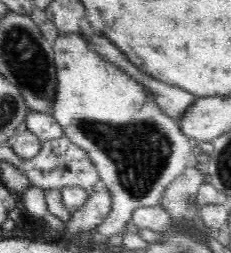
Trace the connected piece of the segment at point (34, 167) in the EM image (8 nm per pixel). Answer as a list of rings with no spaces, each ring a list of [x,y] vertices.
[[[65,136],[59,139],[41,140],[41,151],[33,157],[23,161],[22,171],[33,186],[43,190],[61,190],[77,186],[85,191],[93,191],[93,185],[101,180],[97,167],[91,158],[81,150],[77,144]]]

